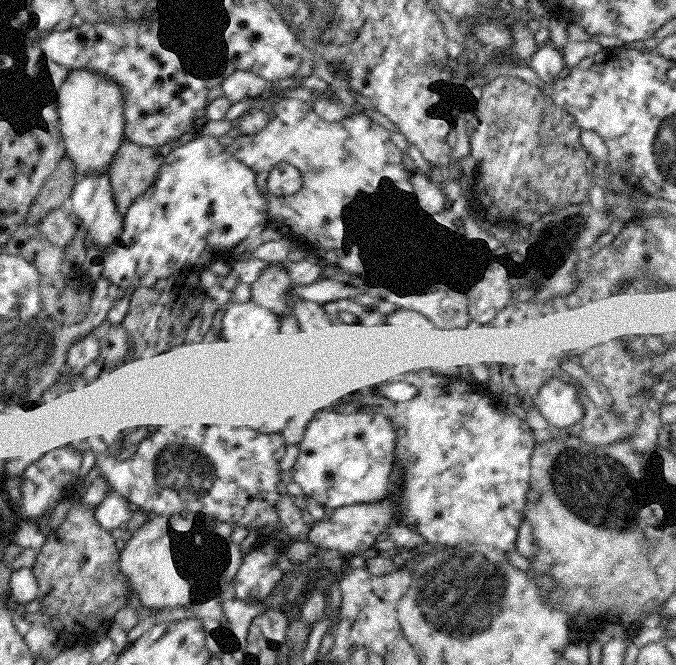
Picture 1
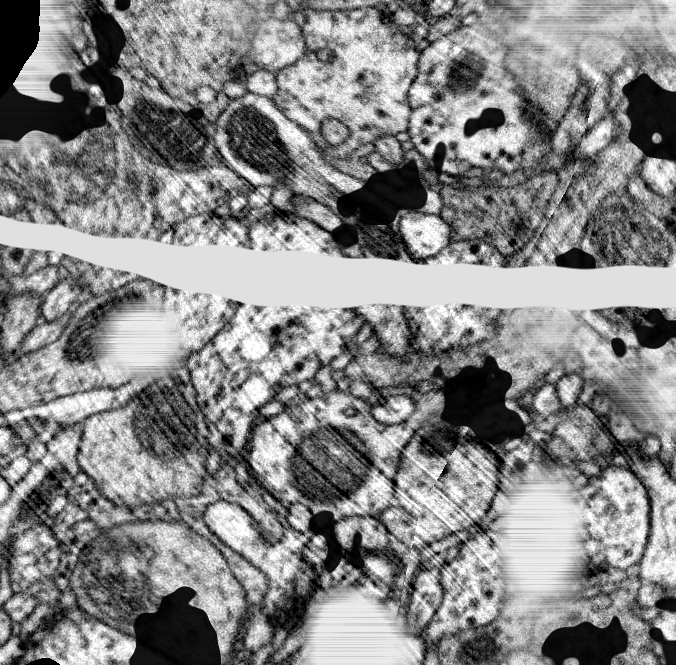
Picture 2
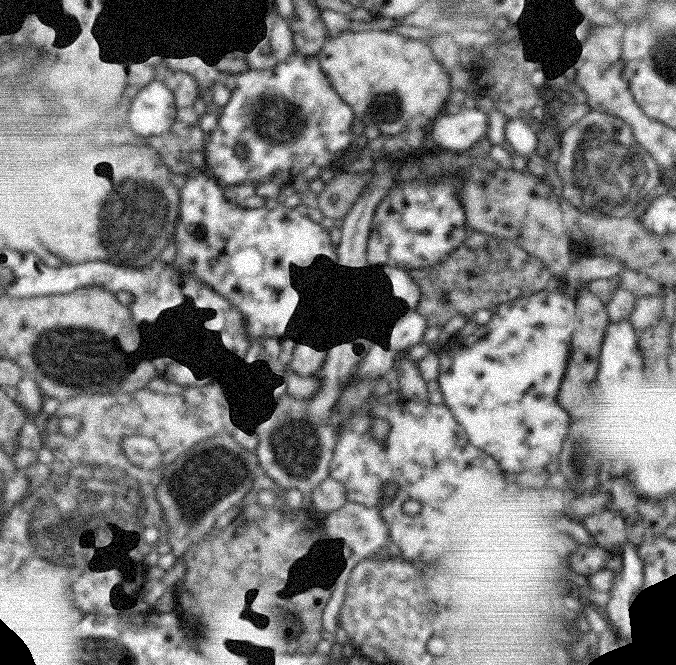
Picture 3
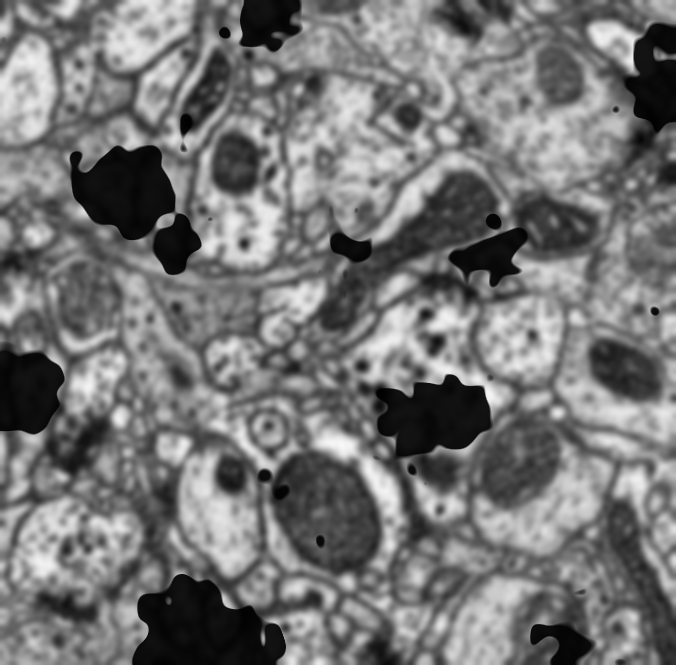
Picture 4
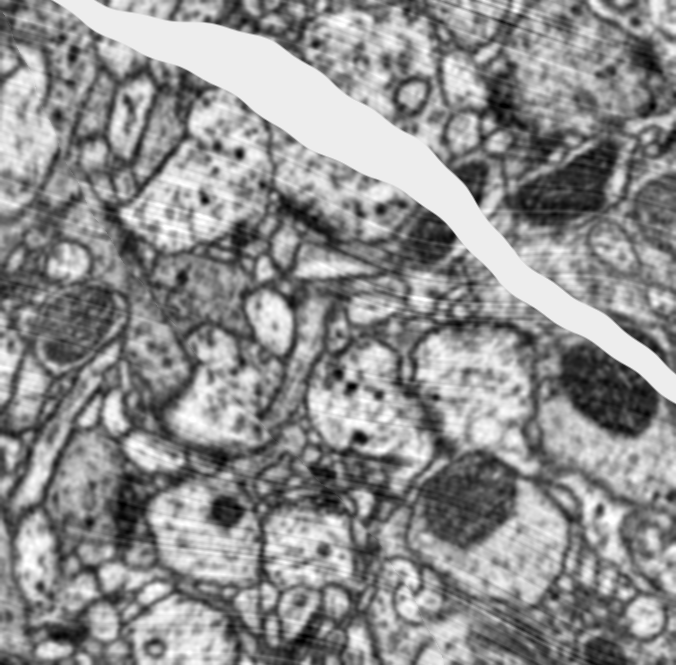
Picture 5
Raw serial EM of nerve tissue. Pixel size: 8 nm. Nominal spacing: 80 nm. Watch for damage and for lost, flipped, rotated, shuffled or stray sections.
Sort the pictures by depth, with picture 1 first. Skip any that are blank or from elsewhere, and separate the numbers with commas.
1, 5, 3, 2, 4

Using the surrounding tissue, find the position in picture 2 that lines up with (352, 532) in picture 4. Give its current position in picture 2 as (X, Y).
(309, 477)

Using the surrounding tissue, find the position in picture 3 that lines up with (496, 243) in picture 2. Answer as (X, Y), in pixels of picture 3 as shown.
(462, 249)

